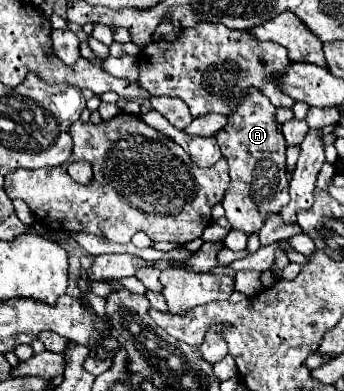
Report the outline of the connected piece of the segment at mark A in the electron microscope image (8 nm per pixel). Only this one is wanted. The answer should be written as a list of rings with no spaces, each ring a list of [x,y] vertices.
[[[248,90],[236,112],[228,116],[228,126],[216,134],[216,140],[230,166],[230,188],[222,200],[226,218],[232,228],[242,230],[248,236],[260,232],[264,222],[290,202],[286,142],[276,122],[276,108],[258,90]]]

